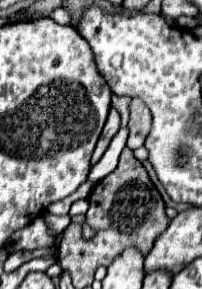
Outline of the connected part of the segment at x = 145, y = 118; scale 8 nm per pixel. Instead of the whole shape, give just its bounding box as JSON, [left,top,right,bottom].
[128,99,152,149]

